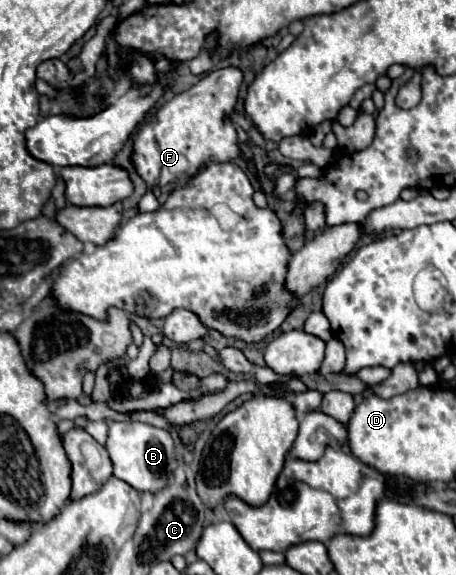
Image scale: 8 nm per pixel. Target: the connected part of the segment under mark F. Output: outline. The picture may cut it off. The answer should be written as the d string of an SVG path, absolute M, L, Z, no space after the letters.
M228 67L212 71L194 87L164 103L152 119L136 133L132 145L132 163L136 173L152 185L166 185L172 181L188 181L208 163L232 161L240 155L236 131L230 117L226 117L238 99L242 71Z

